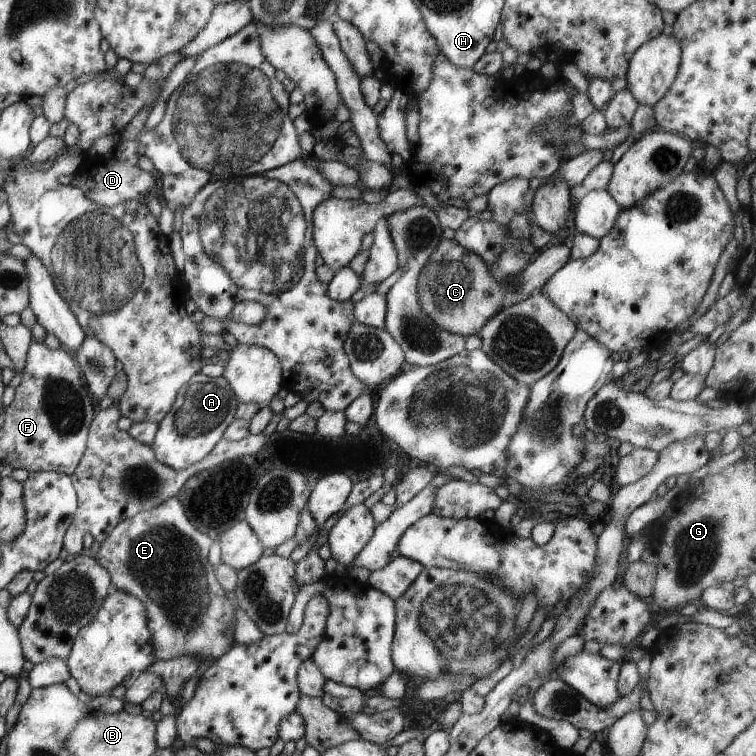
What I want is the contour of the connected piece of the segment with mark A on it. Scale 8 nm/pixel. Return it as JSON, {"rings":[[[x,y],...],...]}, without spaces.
{"rings":[[[224,377],[195,378],[178,390],[170,412],[160,422],[151,444],[155,459],[176,470],[184,470],[208,456],[235,419],[239,400]]]}

